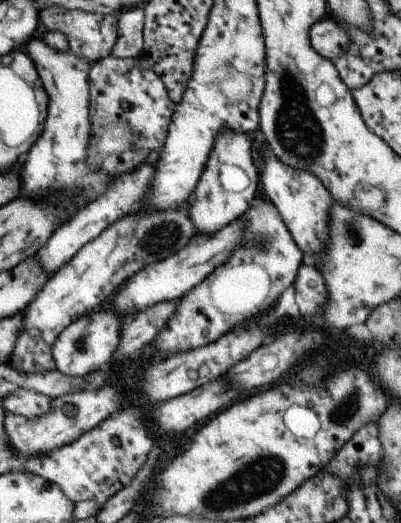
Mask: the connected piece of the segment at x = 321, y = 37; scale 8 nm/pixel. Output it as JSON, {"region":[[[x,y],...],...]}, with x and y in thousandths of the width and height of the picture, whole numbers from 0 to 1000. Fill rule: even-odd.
{"region":[[[803,36],[788,48],[778,48],[768,59],[768,75],[778,94],[825,119],[838,117],[858,98],[868,98],[873,86],[873,71],[848,52],[848,44],[838,48],[818,36]]]}

